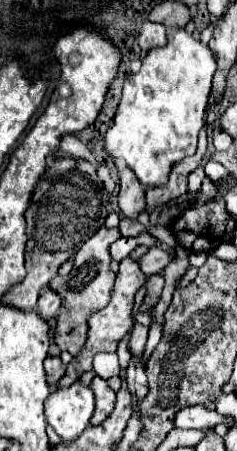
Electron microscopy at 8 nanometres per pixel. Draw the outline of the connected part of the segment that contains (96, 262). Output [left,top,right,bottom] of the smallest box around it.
[48,227,120,355]

